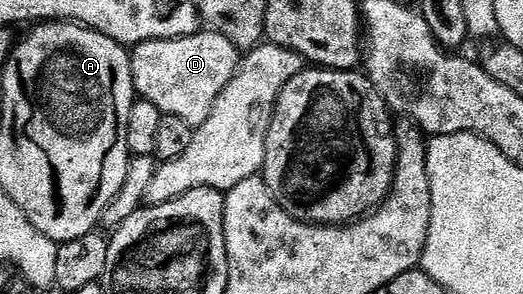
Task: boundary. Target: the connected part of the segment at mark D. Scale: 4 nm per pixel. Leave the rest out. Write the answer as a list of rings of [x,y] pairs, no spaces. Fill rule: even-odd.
[[[209,30],[171,40],[149,40],[133,45],[130,52],[135,93],[152,102],[163,116],[184,118],[193,129],[199,128],[208,118],[224,86],[238,73],[239,63],[240,49],[220,33]]]

